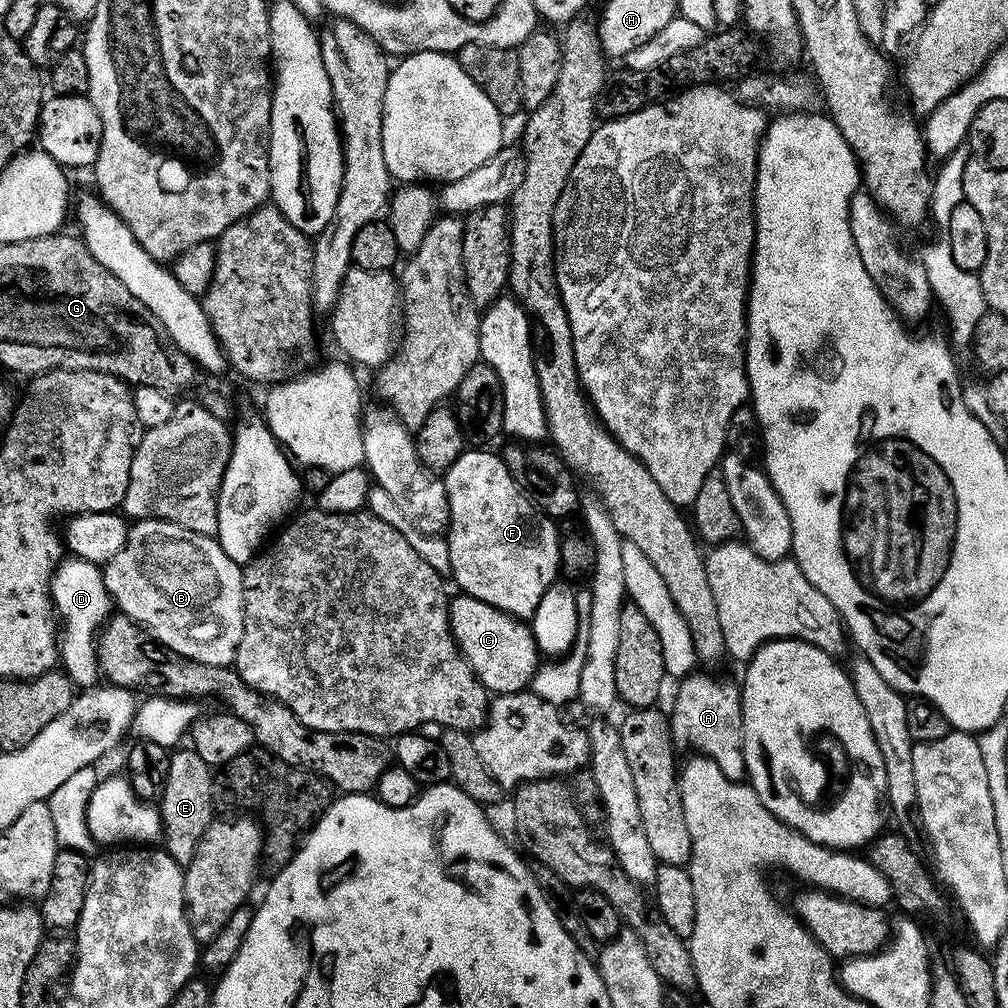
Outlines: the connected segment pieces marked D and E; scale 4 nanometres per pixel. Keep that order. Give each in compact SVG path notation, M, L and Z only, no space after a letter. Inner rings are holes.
M79 558L65 559L52 574L50 591L54 597L54 612L62 629L58 656L63 671L68 673L73 685L87 690L97 683L96 676L98 680L101 675L100 662L96 658L98 629L114 612L112 596L104 585L101 565Z
M191 746L177 747L169 755L164 791L158 797L162 847L170 854L170 858L174 858L174 862L182 866L192 861L198 850L198 842L202 842L202 834L206 834L214 819L212 772L213 769L206 762L202 762L196 749Z

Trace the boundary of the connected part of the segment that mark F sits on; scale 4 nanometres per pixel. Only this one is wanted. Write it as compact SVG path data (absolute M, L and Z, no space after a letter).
M465 450L461 456L456 459L454 466L450 466L448 471L442 476L444 485L446 486L446 494L450 502L450 518L448 519L448 527L446 529L446 539L449 544L451 579L456 579L456 584L461 593L466 596L473 596L482 602L486 602L490 606L494 606L498 610L502 610L506 614L517 618L531 618L534 610L538 606L538 602L542 602L542 594L546 594L546 590L555 580L558 579L558 573L562 568L562 557L560 554L561 533L556 533L557 521L553 517L541 512L535 503L530 499L527 492L518 486L518 482L510 474L510 470L506 470L503 459L499 455L496 456L492 452L472 452Z

